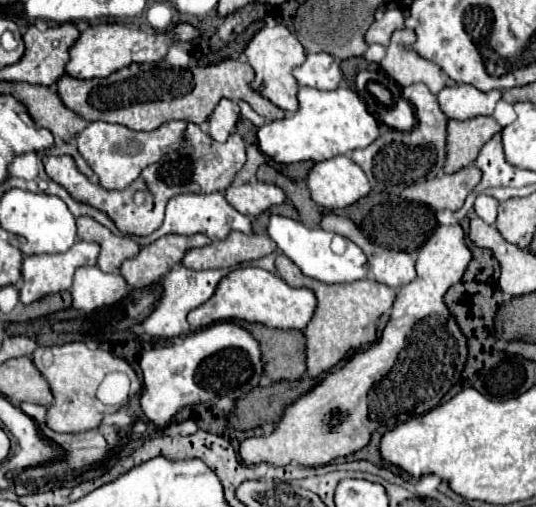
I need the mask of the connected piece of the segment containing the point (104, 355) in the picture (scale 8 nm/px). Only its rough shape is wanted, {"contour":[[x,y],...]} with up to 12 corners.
{"contour":[[78,341],[38,346],[32,362],[54,402],[46,426],[86,432],[106,412],[96,388],[127,372],[129,400],[142,390],[130,364]]}

